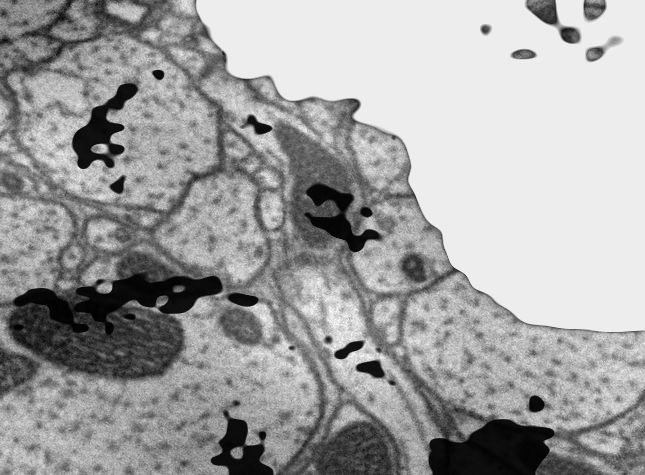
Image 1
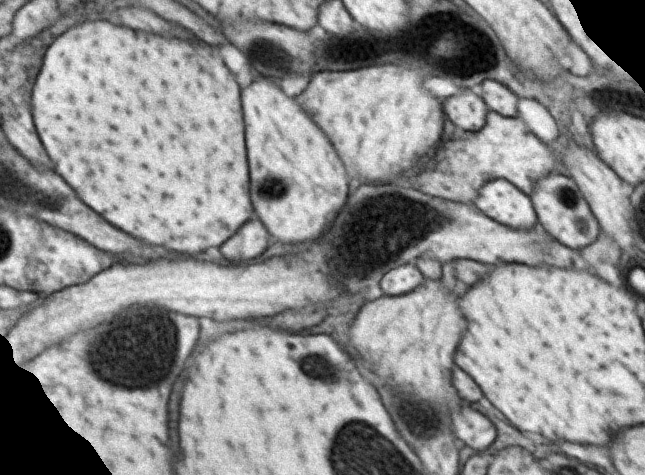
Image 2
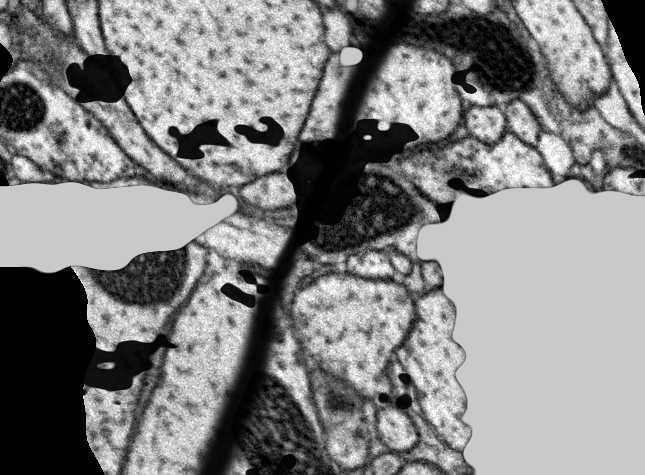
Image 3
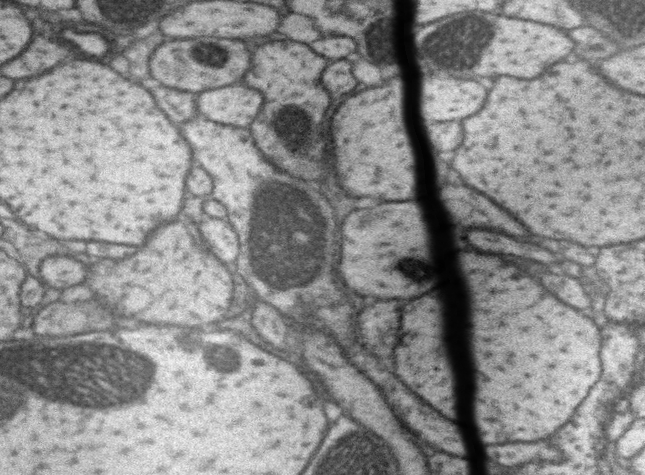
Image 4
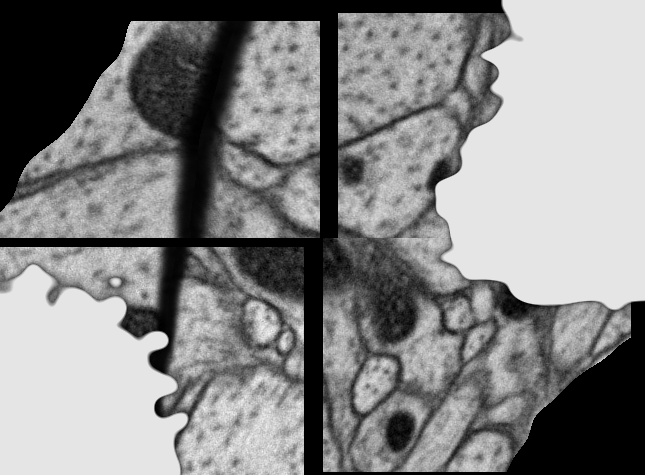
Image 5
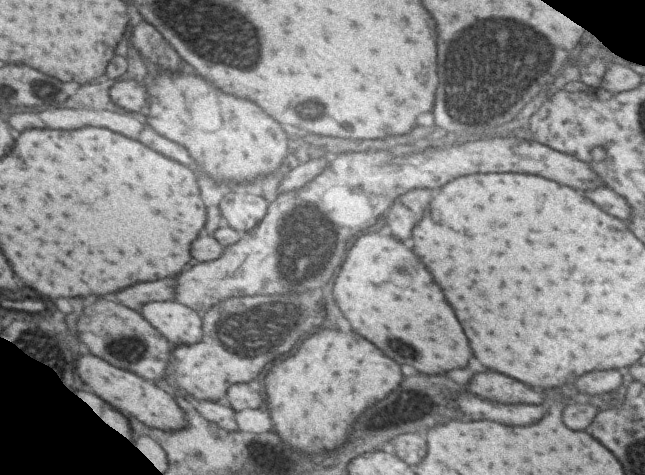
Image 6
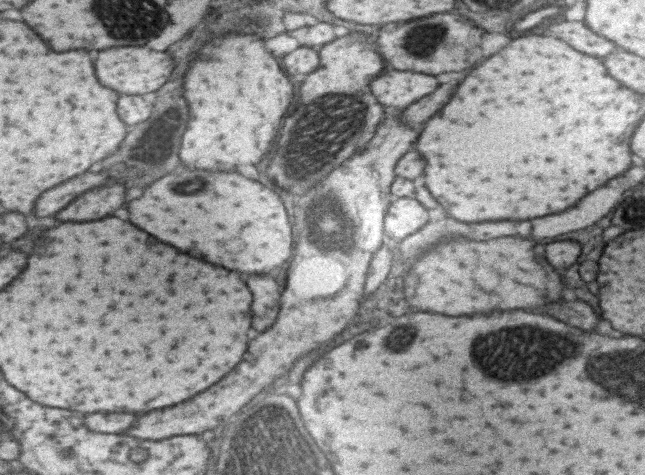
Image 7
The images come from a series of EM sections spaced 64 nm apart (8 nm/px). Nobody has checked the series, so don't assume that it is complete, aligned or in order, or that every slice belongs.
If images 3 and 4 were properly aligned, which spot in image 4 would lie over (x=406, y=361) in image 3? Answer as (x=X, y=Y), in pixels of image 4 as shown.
(x=124, y=238)

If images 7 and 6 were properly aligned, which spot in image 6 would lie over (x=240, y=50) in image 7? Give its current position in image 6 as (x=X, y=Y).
(x=290, y=440)

